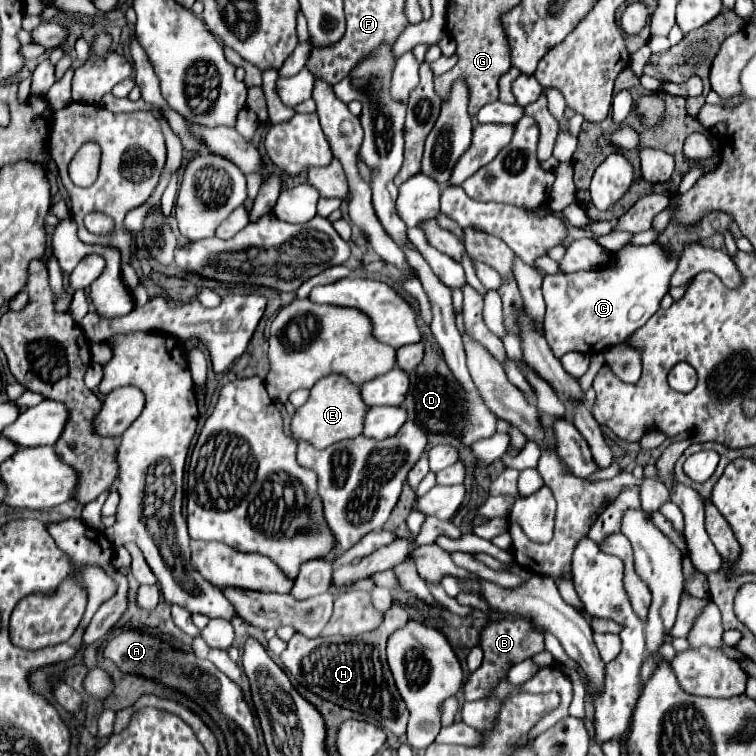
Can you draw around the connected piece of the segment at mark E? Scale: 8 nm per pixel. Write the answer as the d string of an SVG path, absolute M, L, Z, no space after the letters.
M328 375L312 387L308 401L302 407L296 407L290 421L290 431L296 441L308 441L316 449L326 449L336 441L358 437L364 427L364 415L366 405L360 397L360 387L346 381L342 375Z

